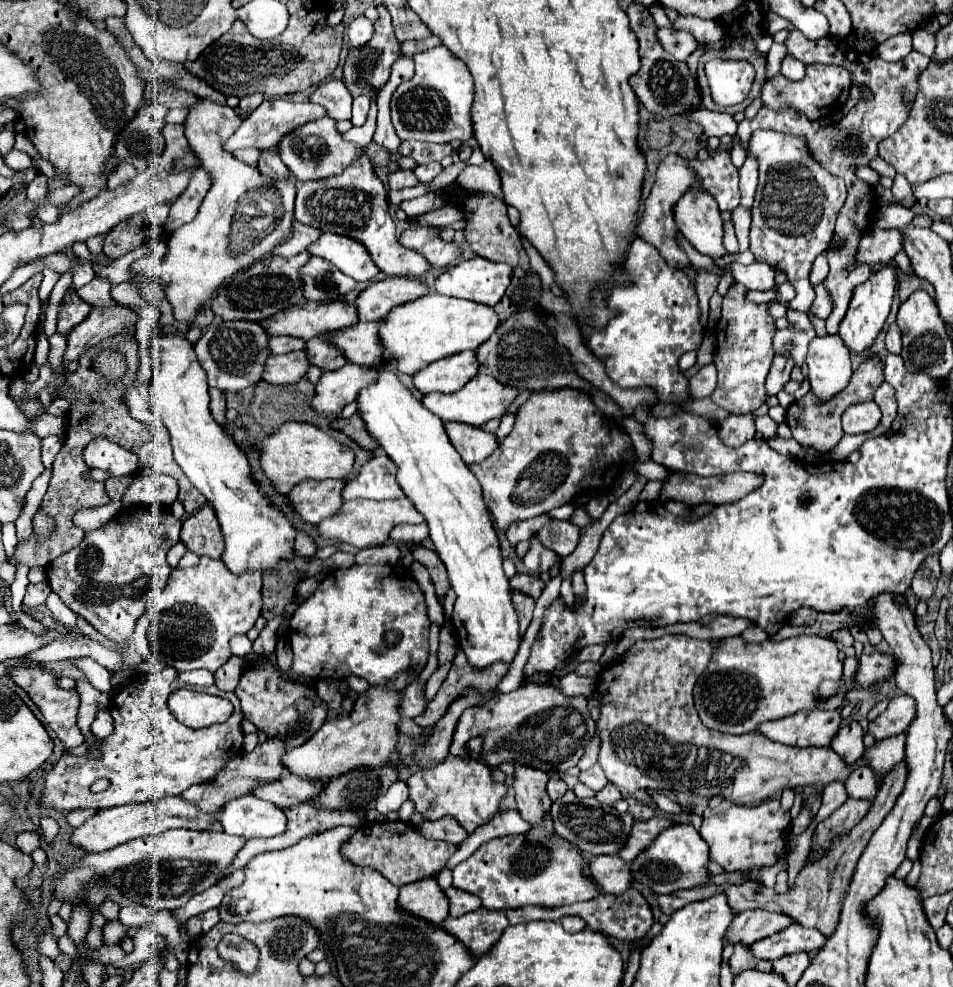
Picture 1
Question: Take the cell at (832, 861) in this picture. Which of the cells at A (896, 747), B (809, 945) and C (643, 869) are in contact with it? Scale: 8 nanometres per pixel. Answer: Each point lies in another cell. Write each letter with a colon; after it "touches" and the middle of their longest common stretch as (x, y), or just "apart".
A: touches (893, 768)
B: touches (810, 927)
C: touches (692, 887)

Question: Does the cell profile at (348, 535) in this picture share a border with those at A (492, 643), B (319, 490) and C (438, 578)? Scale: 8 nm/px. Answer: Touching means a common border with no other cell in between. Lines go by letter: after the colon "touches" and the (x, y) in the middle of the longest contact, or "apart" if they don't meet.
A: touches (415, 507)
B: touches (332, 516)
C: apart

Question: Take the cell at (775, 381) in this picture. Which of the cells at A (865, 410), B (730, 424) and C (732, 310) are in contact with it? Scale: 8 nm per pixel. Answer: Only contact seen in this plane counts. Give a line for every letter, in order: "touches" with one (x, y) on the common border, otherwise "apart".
A: apart
B: apart
C: touches (767, 374)

